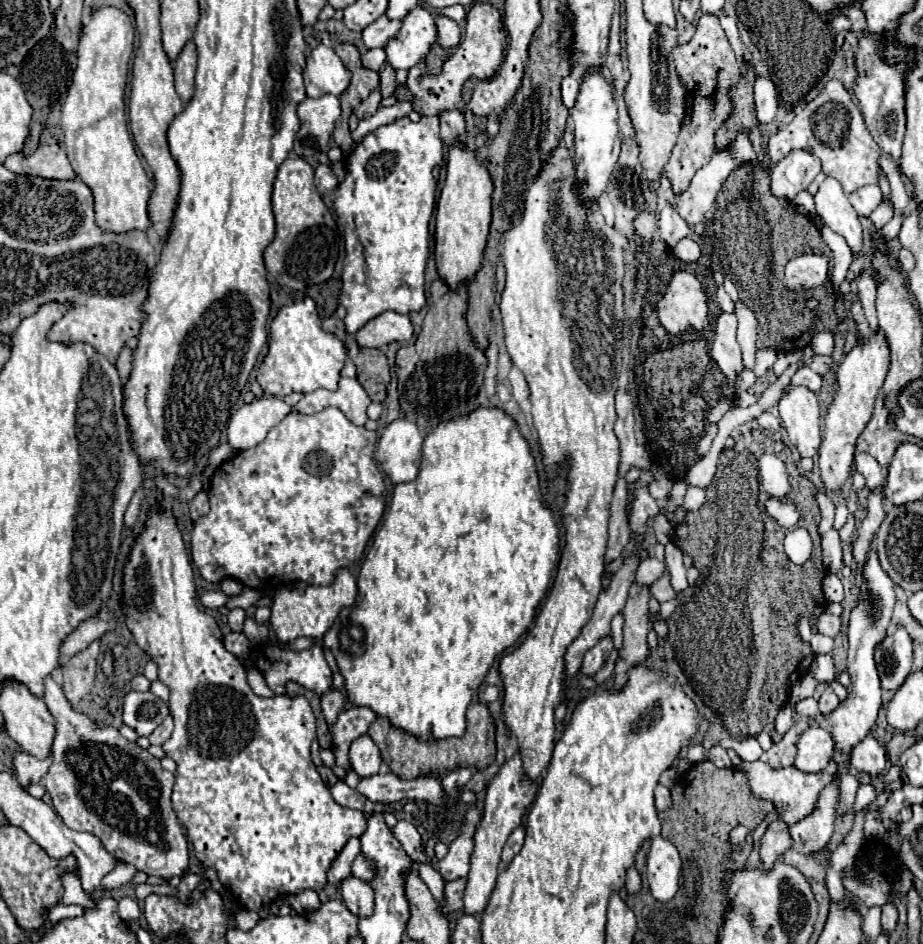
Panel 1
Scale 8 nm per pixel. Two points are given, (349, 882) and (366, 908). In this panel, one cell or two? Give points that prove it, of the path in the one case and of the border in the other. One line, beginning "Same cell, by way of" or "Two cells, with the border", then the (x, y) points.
Same cell, by way of (363, 897)

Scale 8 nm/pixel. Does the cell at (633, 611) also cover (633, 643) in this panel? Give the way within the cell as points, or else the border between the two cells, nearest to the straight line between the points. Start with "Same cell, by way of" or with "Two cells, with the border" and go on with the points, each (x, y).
Same cell, by way of (634, 627)

